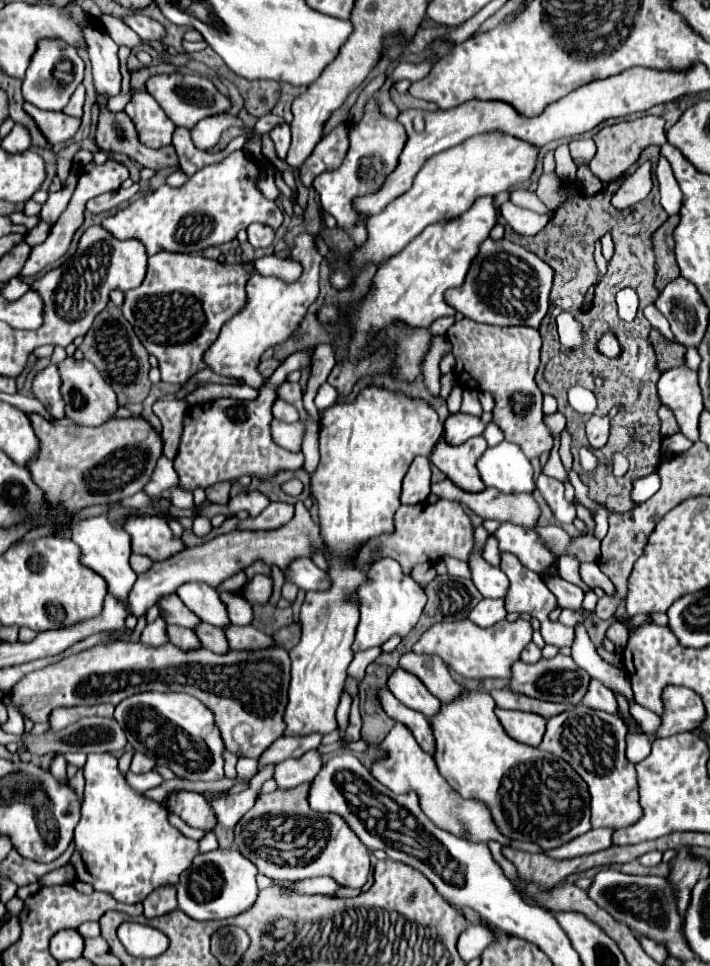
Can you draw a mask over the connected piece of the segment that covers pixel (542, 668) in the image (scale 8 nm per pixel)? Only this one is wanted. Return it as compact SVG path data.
M557 654L555 658L541 658L535 664L525 664L521 660L513 662L511 666L511 682L509 682L509 690L517 692L517 694L525 694L529 698L537 698L537 700L547 700L547 702L567 702L567 704L579 704L581 698L585 696L589 686L589 674L579 668L573 658Z

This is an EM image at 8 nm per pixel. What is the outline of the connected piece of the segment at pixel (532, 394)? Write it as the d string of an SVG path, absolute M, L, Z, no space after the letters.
M463 318L449 328L447 338L453 346L453 356L457 358L457 382L493 394L493 422L503 430L505 440L517 444L529 460L551 450L553 436L543 422L541 410L543 394L533 380L540 364L542 339L539 331L523 325L499 328Z

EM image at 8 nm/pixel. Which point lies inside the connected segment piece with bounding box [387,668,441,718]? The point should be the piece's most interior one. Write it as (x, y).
(409, 689)

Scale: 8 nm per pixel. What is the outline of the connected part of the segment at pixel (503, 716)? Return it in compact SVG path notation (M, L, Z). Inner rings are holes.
M495 708L495 714L501 722L501 726L505 728L505 732L521 742L521 744L529 744L529 746L539 746L543 734L545 734L545 718L537 716L537 714L529 714L529 712L515 712L515 710L503 710L503 708Z

